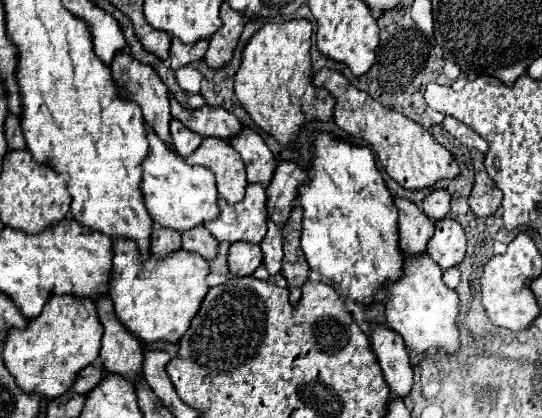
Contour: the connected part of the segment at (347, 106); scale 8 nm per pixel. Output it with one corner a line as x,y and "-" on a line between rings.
318,71
314,77
314,87
326,89
336,99
336,125
348,135
360,137
368,145
372,145
380,159
380,165
400,187
420,191
432,187
440,179
454,179
460,175
460,167
450,155
450,151
446,147
440,147
440,143
436,143
428,131
424,131
418,123
412,123
406,115
400,115
398,111
376,103
376,99
372,99
368,93
358,91
340,71

